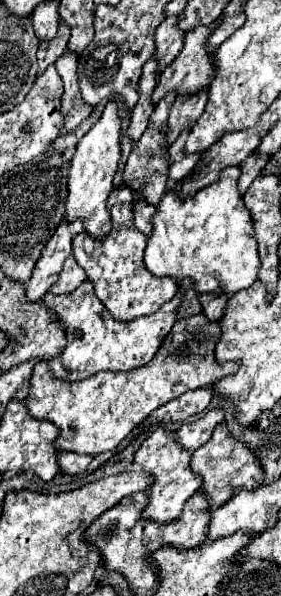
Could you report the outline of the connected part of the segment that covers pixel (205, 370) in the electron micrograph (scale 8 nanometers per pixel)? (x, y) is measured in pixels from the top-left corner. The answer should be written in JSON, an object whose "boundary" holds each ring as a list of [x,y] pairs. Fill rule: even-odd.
{"boundary":[[[204,315],[180,319],[174,323],[172,331],[166,335],[150,363],[126,373],[102,371],[74,383],[54,379],[48,365],[38,361],[30,375],[26,409],[30,417],[46,419],[60,429],[54,441],[58,451],[74,451],[78,455],[98,455],[112,451],[160,405],[190,389],[208,387],[238,369],[234,361],[224,365],[214,361],[214,345],[218,341],[218,333],[218,321],[212,323]]]}

